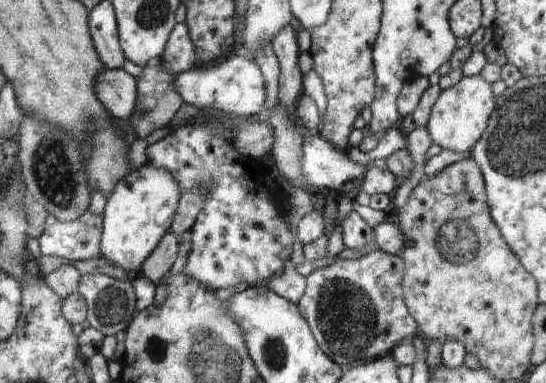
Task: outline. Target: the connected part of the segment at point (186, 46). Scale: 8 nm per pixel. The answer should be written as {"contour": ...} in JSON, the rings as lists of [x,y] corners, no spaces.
{"contour":[[[179,23],[167,40],[165,44],[165,50],[161,54],[161,60],[165,64],[165,68],[171,72],[171,74],[177,74],[183,71],[192,69],[195,64],[195,46],[189,38],[189,30],[185,23]]]}

